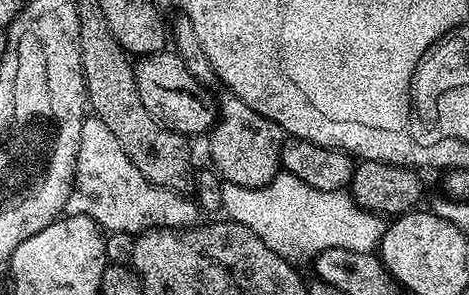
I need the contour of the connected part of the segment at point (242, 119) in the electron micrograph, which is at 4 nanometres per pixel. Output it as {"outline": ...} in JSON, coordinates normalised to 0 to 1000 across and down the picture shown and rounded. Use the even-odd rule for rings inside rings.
{"outline":[[[478,325],[478,336],[467,336],[465,397],[443,475],[452,549],[478,617],[497,617],[510,631],[563,631],[599,573],[597,508],[610,478],[606,444],[588,414],[542,380],[512,332]]]}

